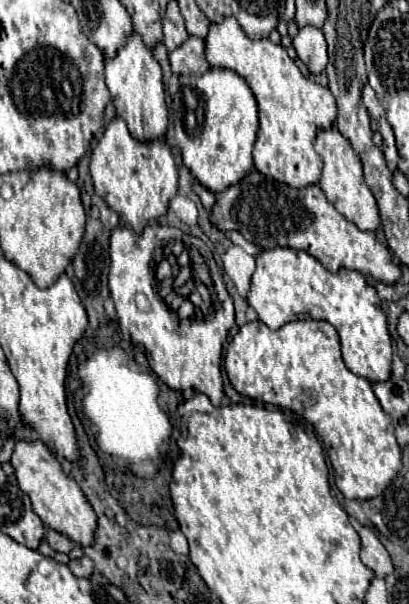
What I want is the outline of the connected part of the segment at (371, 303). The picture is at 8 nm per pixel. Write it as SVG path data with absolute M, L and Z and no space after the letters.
M289 247L265 249L255 261L257 269L251 277L247 303L269 329L279 329L285 323L299 319L329 321L339 333L343 361L355 375L369 381L385 381L391 375L393 347L387 331L387 317L381 309L377 291L359 271L339 269L337 273L331 273L309 253Z

